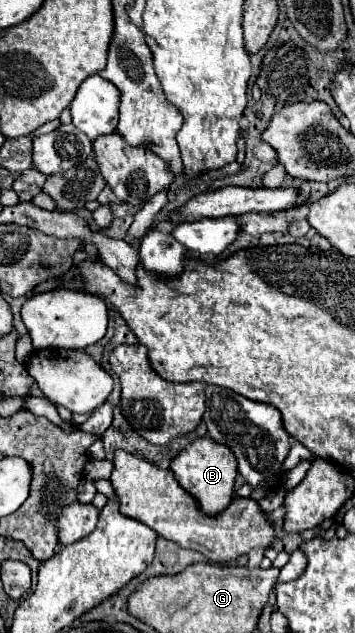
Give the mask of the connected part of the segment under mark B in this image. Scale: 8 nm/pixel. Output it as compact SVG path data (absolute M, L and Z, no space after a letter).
M198 437L190 445L186 445L182 451L178 451L178 455L170 463L170 469L174 477L178 479L178 483L190 495L196 497L204 513L210 513L210 515L220 513L234 495L234 481L238 475L234 453L230 451L230 447L214 443L210 437Z

